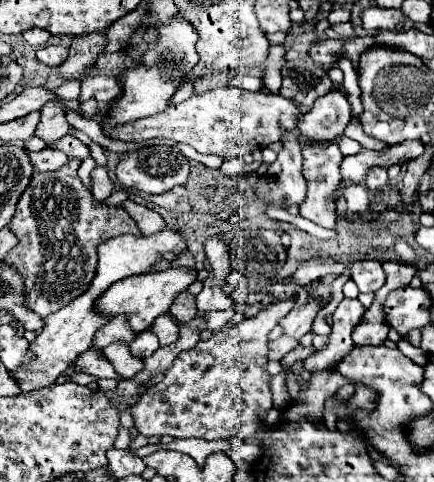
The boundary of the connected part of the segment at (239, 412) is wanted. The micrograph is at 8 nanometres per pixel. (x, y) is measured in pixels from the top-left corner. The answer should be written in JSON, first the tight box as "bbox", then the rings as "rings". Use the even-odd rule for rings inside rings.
{"bbox":[128,297,294,439],"rings":[[[294,297],[280,301],[228,333],[216,333],[208,341],[200,341],[194,349],[184,351],[164,379],[152,385],[136,405],[128,409],[134,427],[140,435],[172,435],[172,437],[198,437],[198,439],[248,439],[264,423],[266,413],[272,409],[272,393],[268,389],[270,375],[264,373],[268,363],[268,333],[292,309]]]}

